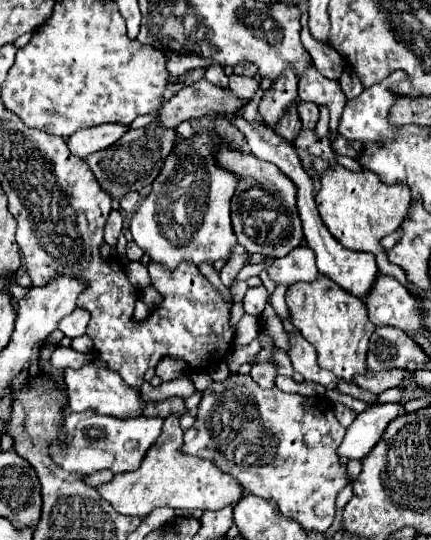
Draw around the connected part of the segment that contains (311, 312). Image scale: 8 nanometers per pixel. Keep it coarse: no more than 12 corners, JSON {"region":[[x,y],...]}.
{"region":[[330,277],[288,285],[294,327],[318,363],[366,371],[374,325]]}

